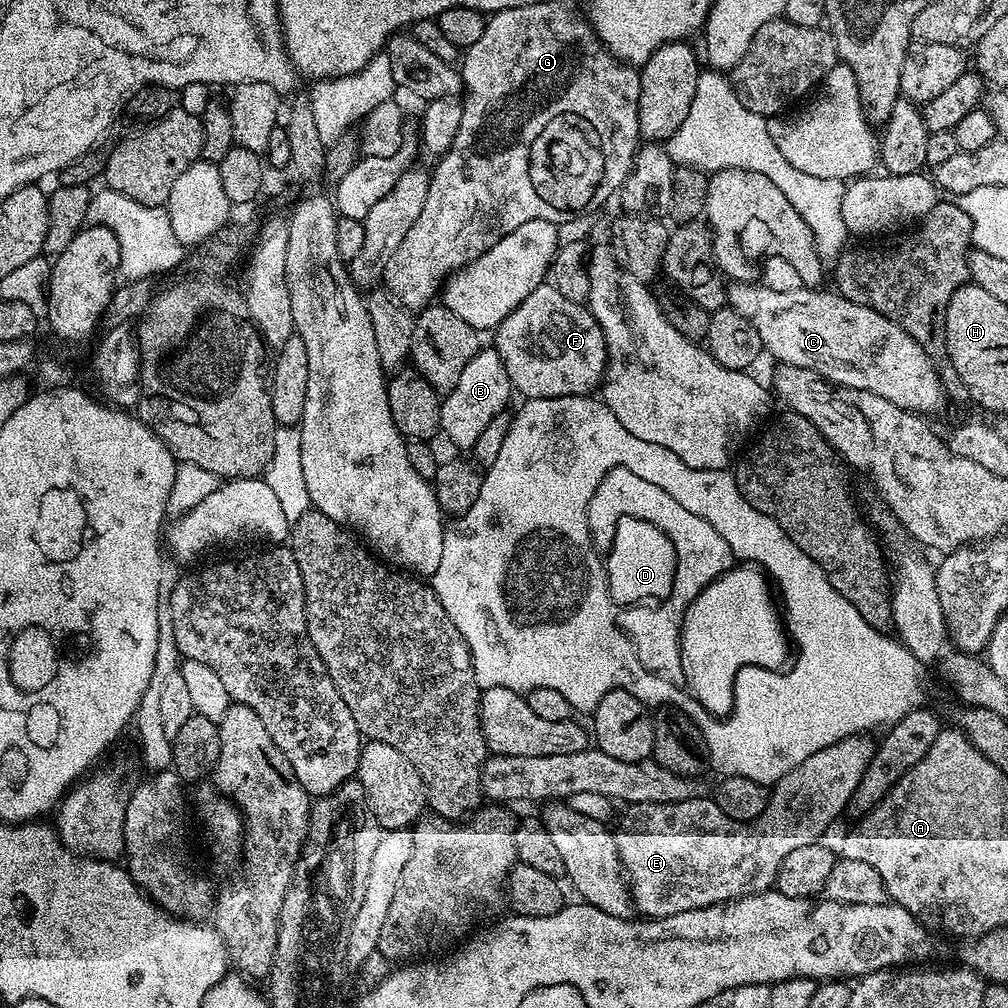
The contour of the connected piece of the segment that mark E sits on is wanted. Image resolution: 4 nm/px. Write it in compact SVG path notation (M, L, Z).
M868 734L847 736L836 744L831 744L822 750L818 750L818 754L810 754L810 758L806 758L806 762L794 766L794 770L790 770L790 774L786 774L778 783L771 785L766 810L762 810L762 814L751 822L735 820L726 814L722 814L722 810L716 805L715 799L708 796L690 798L686 802L631 805L625 811L628 812L624 816L625 824L620 829L618 827L615 829L614 835L616 837L616 845L618 846L618 854L620 855L620 865L624 868L628 887L632 889L632 902L635 911L641 917L661 920L674 914L682 914L686 910L698 910L711 904L723 904L729 900L737 900L740 896L752 896L756 892L769 891L775 885L778 866L782 864L782 858L787 858L792 851L798 850L798 846L810 846L817 843L821 839L820 835L835 822L836 816L842 815L844 808L846 812L846 809L851 805L852 795L856 793L856 788L860 785L860 779L864 777L864 771L868 769L870 758L876 753L877 745L874 743L874 740L871 740L872 738Z

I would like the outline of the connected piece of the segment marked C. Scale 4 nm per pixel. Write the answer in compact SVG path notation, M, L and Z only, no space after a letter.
M732 282L727 285L726 288L726 304L727 307L733 308L738 314L742 314L742 318L746 318L746 322L750 322L750 326L754 326L754 330L758 330L758 338L760 339L763 351L765 353L768 352L773 356L773 361L789 364L790 366L806 366L810 370L814 370L819 374L819 376L825 376L827 380L832 384L841 384L842 386L846 386L847 388L853 388L854 390L870 390L870 394L878 394L882 398L886 398L886 402L894 402L894 406L902 406L907 410L907 412L915 412L917 414L929 414L928 412L936 412L940 407L944 404L944 395L946 395L946 389L942 383L941 373L936 373L937 365L932 361L931 358L926 354L926 350L923 346L921 346L918 342L914 342L914 338L910 338L910 334L906 334L906 330L902 330L902 326L898 326L894 322L890 322L890 318L886 318L882 314L878 314L878 310L874 310L870 306L862 306L858 302L850 302L847 300L845 296L840 295L839 292L835 290L829 290L829 292L820 292L824 290L817 290L812 286L795 286L796 288L767 288L764 284L756 284L757 282Z

